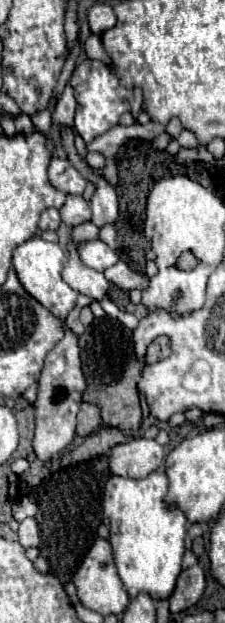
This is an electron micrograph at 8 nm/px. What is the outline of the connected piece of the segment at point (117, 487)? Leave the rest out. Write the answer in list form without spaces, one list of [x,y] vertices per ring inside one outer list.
[[[152,471],[144,479],[112,475],[106,481],[102,521],[110,529],[116,569],[130,597],[140,591],[150,593],[154,599],[170,597],[182,569],[188,519],[178,507],[166,503],[166,493],[168,477],[164,471]]]

